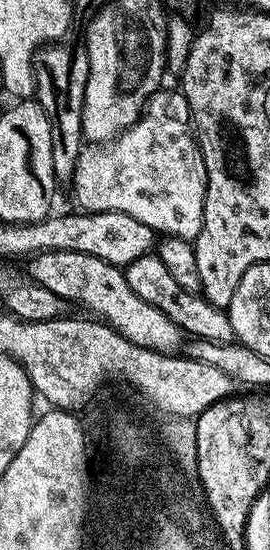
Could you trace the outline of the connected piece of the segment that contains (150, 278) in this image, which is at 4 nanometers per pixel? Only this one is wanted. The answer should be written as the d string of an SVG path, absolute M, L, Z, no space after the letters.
M136 263L126 266L127 282L129 287L147 303L156 305L161 312L165 312L174 323L190 336L215 341L217 343L230 343L234 340L229 313L207 302L206 297L189 292L173 275L169 275L169 267L158 263Z

